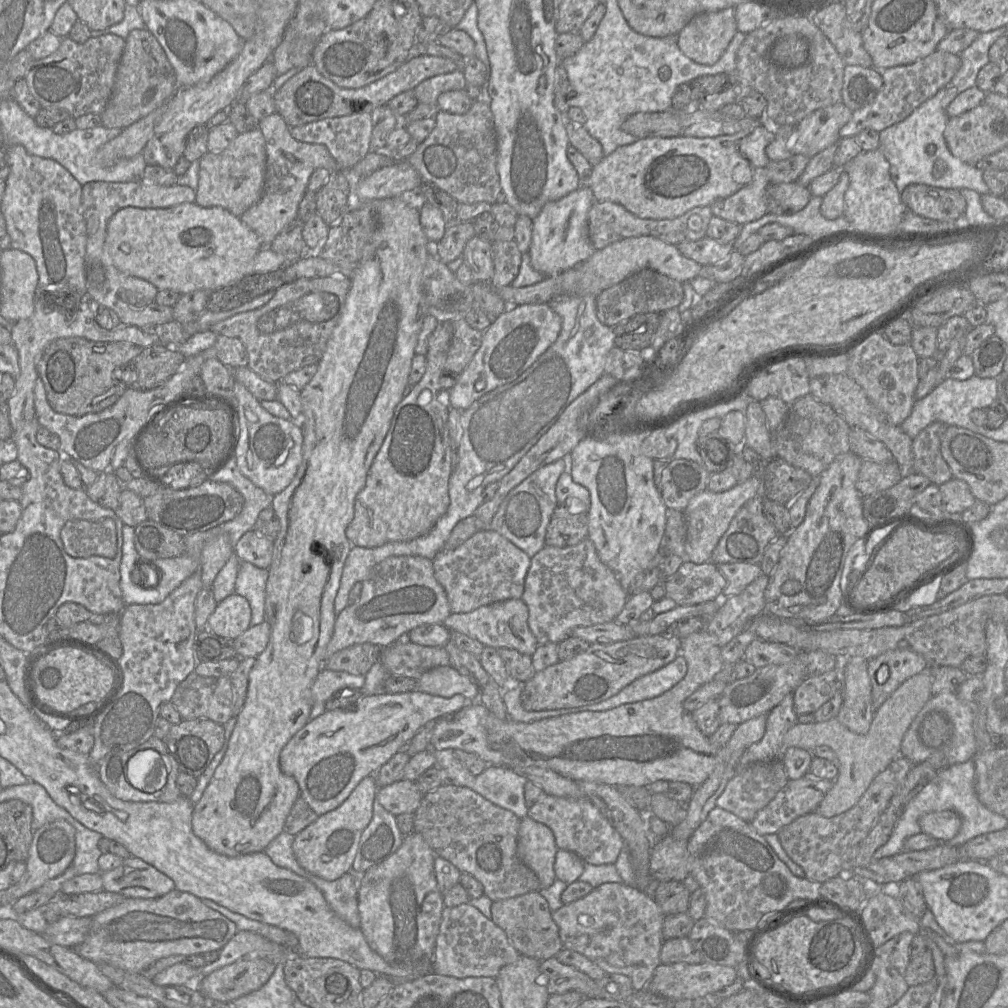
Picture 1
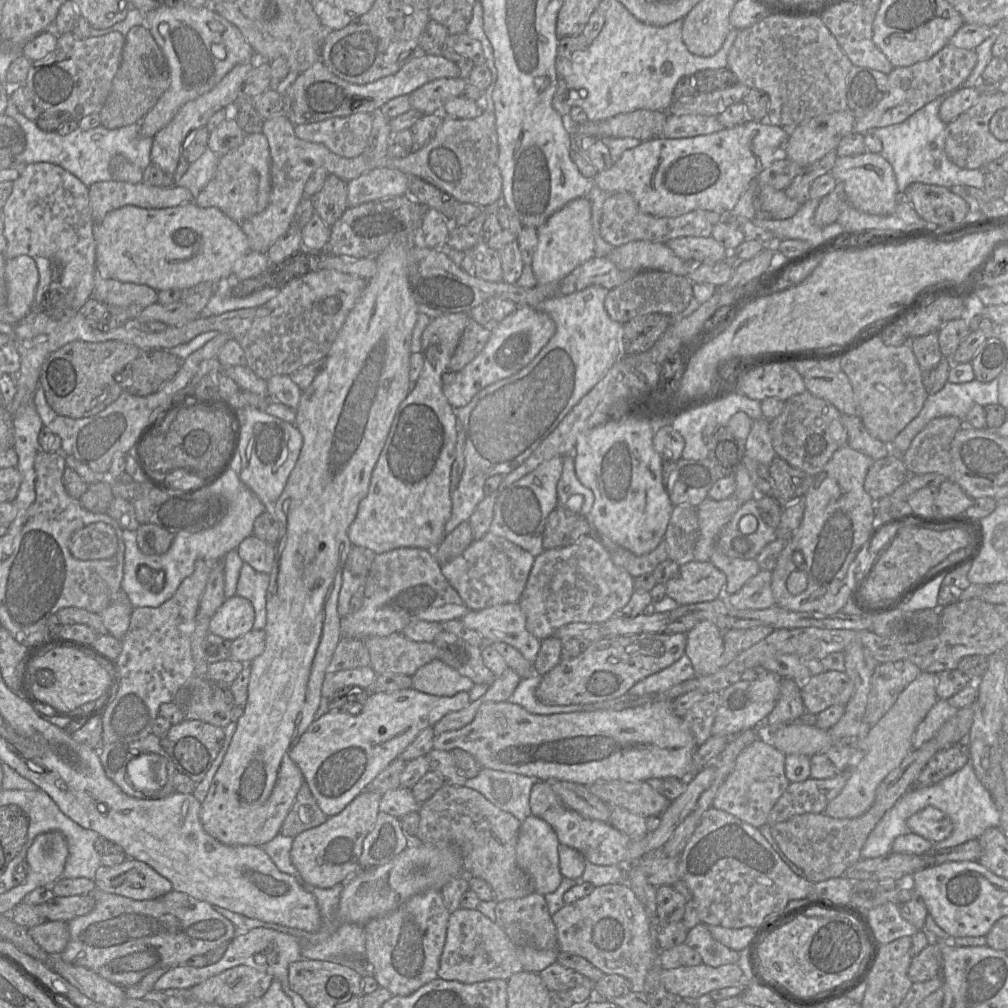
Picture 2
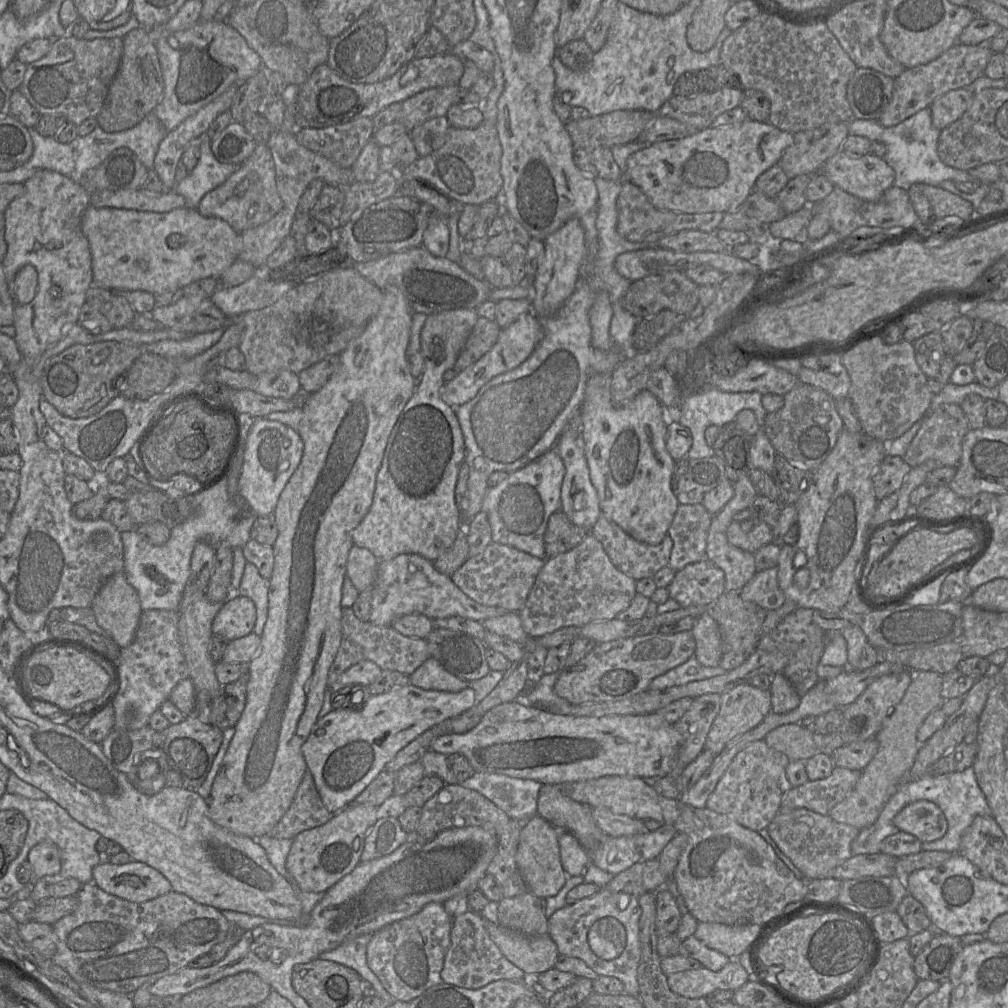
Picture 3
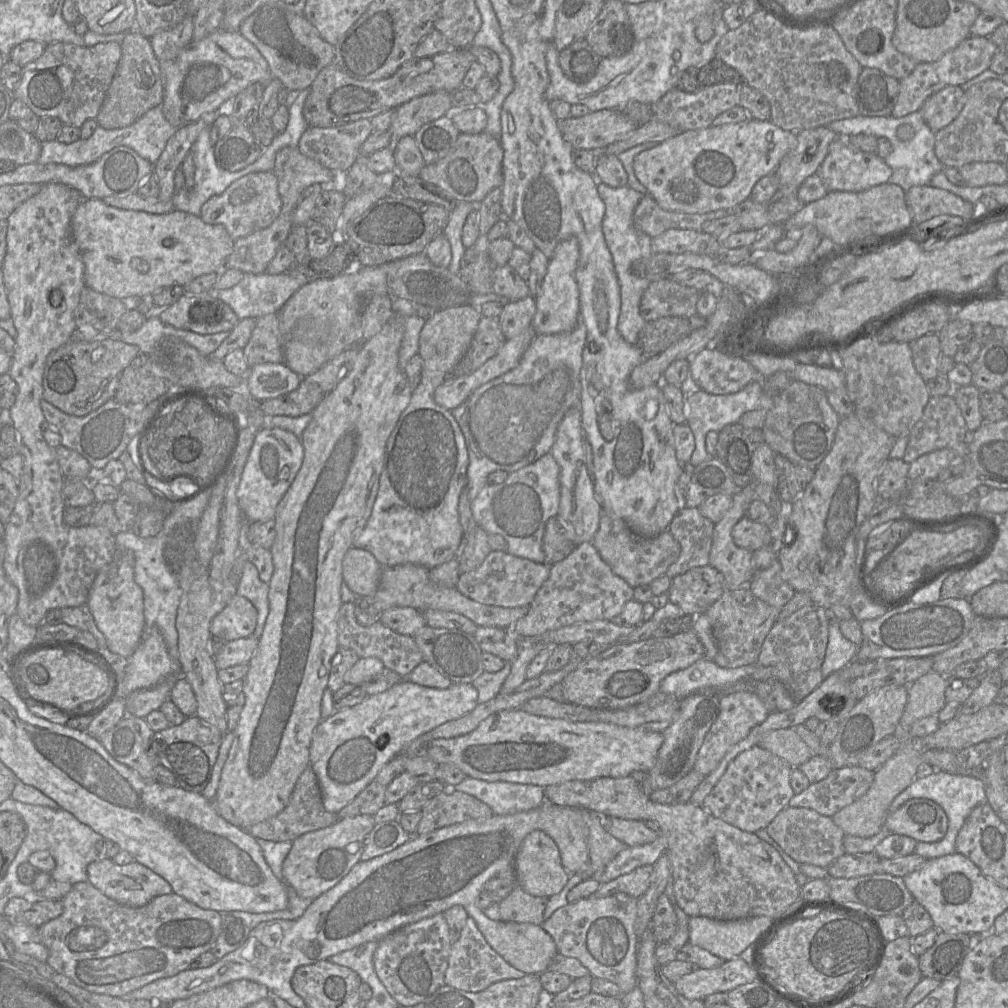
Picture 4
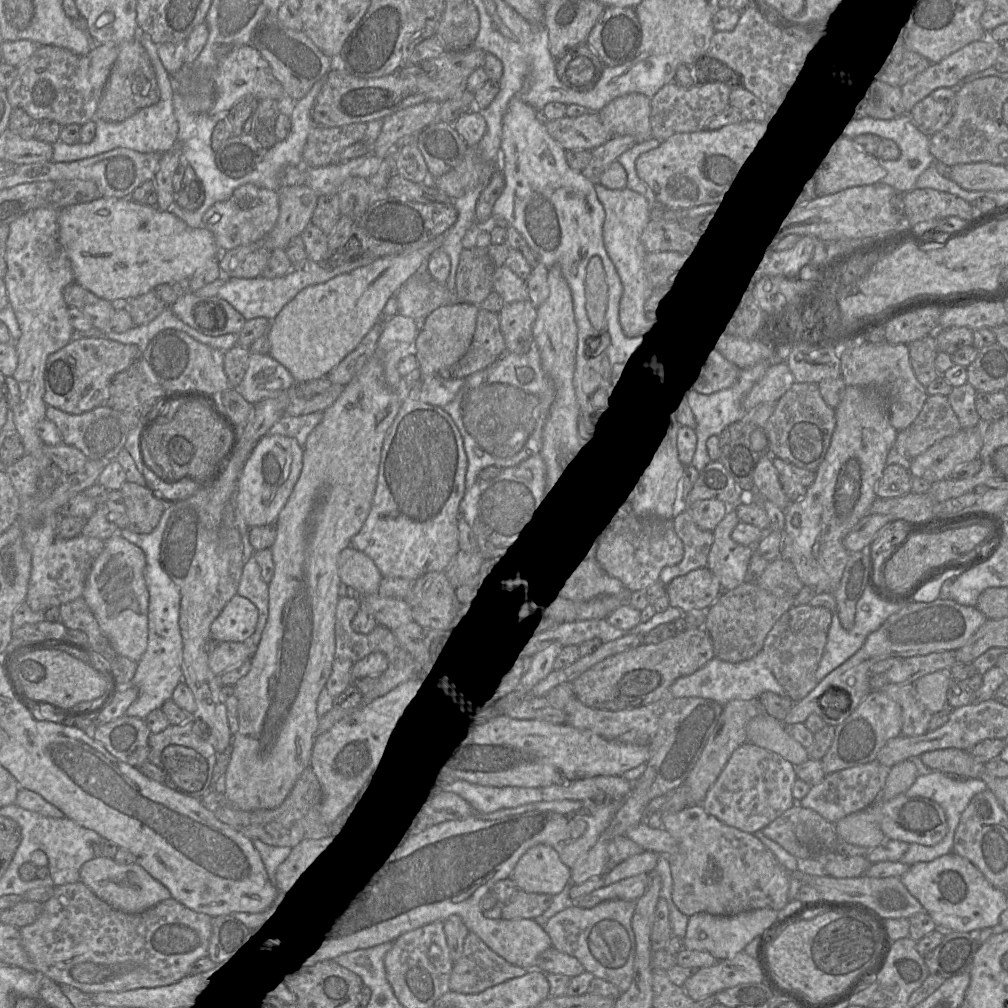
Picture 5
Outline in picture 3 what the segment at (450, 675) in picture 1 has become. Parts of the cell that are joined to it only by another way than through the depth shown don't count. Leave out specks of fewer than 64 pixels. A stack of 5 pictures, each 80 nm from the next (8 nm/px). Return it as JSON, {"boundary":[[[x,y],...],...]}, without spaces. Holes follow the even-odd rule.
{"boundary":[[[433,657],[427,659],[410,676],[410,684],[424,690],[458,692],[469,686],[466,682],[448,672]]]}

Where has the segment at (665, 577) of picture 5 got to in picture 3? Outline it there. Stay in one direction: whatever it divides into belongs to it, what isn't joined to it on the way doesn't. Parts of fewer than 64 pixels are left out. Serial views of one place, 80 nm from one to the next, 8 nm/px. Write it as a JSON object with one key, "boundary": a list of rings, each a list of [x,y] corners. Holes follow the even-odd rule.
{"boundary":[[[679,504],[667,535],[673,541],[668,566],[674,571],[705,559],[712,515],[700,504]]]}

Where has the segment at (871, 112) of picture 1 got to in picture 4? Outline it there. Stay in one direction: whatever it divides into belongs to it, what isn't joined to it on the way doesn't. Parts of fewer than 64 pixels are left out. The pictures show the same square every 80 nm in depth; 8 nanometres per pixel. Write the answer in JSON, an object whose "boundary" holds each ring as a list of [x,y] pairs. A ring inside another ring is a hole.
{"boundary":[[[970,35],[956,47],[944,53],[934,62],[919,62],[913,71],[899,80],[900,88],[891,116],[904,117],[919,111],[924,102],[934,93],[947,86],[961,86],[989,69],[994,54],[999,47],[990,37]]]}

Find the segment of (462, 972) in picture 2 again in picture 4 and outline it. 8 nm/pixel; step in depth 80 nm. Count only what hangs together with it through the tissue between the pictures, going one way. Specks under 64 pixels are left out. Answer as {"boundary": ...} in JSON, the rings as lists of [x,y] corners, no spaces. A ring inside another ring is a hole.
{"boundary":[[[468,917],[459,939],[452,943],[445,984],[466,992],[480,992],[490,985],[508,979],[520,979],[526,974],[507,963],[485,940],[475,921]]]}

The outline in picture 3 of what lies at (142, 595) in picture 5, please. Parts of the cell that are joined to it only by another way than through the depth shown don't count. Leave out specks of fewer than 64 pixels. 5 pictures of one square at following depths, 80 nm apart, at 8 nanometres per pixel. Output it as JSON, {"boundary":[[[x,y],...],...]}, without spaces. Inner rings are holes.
{"boundary":[[[124,571],[109,578],[91,609],[98,625],[119,648],[126,648],[133,642],[143,611],[138,593],[127,582]]]}

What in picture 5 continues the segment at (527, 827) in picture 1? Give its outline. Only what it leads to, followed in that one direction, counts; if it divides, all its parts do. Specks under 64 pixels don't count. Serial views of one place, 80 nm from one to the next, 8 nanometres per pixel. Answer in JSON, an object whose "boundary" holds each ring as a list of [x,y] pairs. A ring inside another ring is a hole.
{"boundary":[[[538,844],[521,856],[511,878],[519,890],[555,896],[571,881],[571,869],[561,862],[554,848]]]}

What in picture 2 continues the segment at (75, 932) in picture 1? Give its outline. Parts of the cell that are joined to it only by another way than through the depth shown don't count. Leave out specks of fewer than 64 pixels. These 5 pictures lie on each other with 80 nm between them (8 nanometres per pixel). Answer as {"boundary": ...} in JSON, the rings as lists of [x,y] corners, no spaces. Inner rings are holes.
{"boundary":[[[49,921],[28,928],[29,935],[48,954],[61,954],[69,941],[68,922]]]}

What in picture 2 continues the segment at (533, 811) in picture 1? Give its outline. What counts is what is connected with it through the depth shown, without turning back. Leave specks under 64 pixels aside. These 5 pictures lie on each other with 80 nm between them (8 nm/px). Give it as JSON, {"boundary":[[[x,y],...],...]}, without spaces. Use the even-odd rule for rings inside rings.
{"boundary":[[[709,764],[696,772],[692,778],[689,778],[686,781],[685,791],[677,799],[670,802],[667,809],[660,816],[661,823],[659,827],[652,832],[648,832],[642,840],[632,840],[609,823],[585,818],[562,804],[549,808],[540,818],[553,828],[560,844],[577,850],[584,856],[587,862],[595,865],[625,867],[628,864],[635,863],[645,854],[664,846],[672,836],[674,830],[692,812],[700,795],[709,788],[714,775],[714,764]]]}

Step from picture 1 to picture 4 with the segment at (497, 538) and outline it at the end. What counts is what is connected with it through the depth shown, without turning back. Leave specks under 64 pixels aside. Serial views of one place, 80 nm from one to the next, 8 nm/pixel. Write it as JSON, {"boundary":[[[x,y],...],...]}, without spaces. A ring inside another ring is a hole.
{"boundary":[[[490,551],[477,569],[460,574],[456,588],[462,595],[484,605],[528,607],[549,573],[550,566],[545,563],[535,563],[502,551]]]}

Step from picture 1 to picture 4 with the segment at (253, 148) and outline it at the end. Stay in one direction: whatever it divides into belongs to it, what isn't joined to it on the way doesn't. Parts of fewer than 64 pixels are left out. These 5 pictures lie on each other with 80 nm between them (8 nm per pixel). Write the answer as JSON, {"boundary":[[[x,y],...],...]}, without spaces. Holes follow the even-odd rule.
{"boundary":[[[274,171],[249,173],[235,180],[222,194],[208,199],[201,207],[200,218],[211,225],[222,225],[232,240],[248,236],[270,226],[282,207],[278,180]]]}

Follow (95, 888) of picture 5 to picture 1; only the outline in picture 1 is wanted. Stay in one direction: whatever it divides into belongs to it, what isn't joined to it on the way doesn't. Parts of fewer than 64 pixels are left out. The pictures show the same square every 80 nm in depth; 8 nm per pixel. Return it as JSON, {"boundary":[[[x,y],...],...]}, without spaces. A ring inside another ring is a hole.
{"boundary":[[[129,857],[123,863],[107,872],[101,873],[103,890],[119,893],[125,898],[153,899],[167,894],[175,889],[173,880],[140,858]]]}

